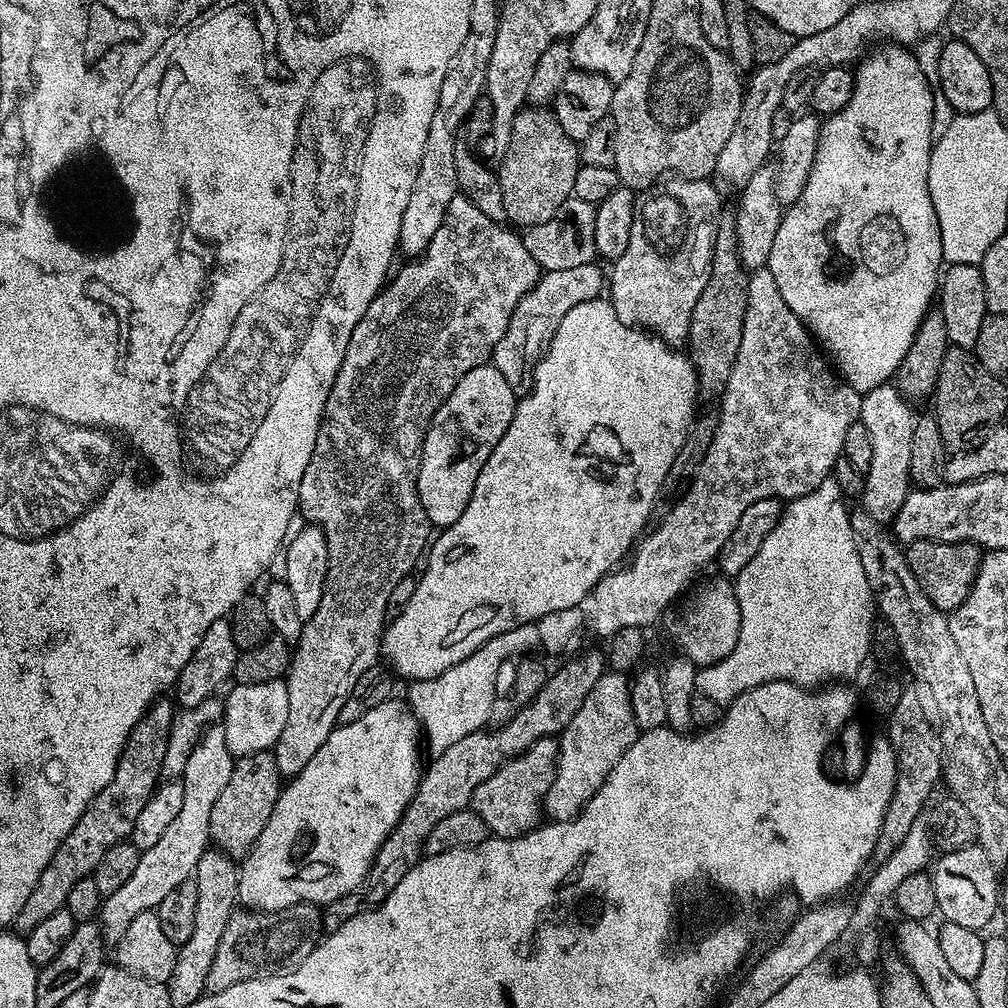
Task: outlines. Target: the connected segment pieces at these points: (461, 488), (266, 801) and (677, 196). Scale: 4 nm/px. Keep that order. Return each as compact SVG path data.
M489 362L467 372L438 406L424 439L418 474L418 498L429 525L437 524L437 529L443 530L458 522L470 494L474 494L474 482L478 482L486 458L502 442L502 434L514 418L517 399L506 378Z
M271 751L239 757L230 770L230 782L226 782L226 787L222 789L222 795L214 801L214 810L210 810L211 843L227 856L231 856L233 860L243 861L248 851L254 846L254 842L258 842L258 834L262 834L266 822L270 822L270 814L278 802L281 791L282 777L278 770L276 757Z
M668 178L663 184L664 188L656 186L641 191L636 197L634 222L630 226L630 246L626 246L626 254L622 254L622 258L611 265L612 272L610 268L610 303L614 306L614 314L618 314L624 324L642 328L673 346L684 346L688 342L694 306L702 295L702 290L706 290L706 282L710 278L716 222L722 211L721 189L708 178Z

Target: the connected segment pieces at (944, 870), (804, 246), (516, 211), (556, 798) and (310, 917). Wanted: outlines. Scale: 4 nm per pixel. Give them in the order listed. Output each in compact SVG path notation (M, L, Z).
M979 843L943 853L939 858L941 860L937 862L936 869L934 864L930 872L939 915L944 920L958 922L958 926L984 930L992 915L998 912L998 869L992 865L990 858L986 858Z
M880 46L869 51L855 65L854 75L856 81L854 90L850 94L850 102L846 102L842 110L827 117L820 125L818 150L814 154L814 166L810 170L810 178L806 178L806 186L798 202L789 204L783 209L778 234L774 238L774 247L770 249L770 258L766 267L770 270L770 274L774 274L774 283L778 285L778 291L782 294L786 306L794 310L794 314L802 321L805 328L822 345L823 351L833 361L836 359L840 363L838 372L844 383L850 385L855 392L863 394L889 383L902 366L902 358L906 358L906 350L910 350L910 342L914 340L914 334L925 313L930 310L931 304L928 303L931 300L933 303L937 295L938 277L941 275L945 259L942 254L938 214L934 214L934 202L930 198L927 182L934 143L932 134L934 98L926 74L922 74L915 55L907 47Z
M525 106L514 118L510 142L502 149L498 175L502 186L502 206L517 229L527 230L554 218L558 206L574 190L574 174L581 166L577 141L562 130L555 111L548 106Z
M605 671L604 676L598 678L598 682L594 682L594 690L586 694L582 706L578 706L578 714L570 718L570 726L566 726L558 737L560 748L556 751L556 777L550 790L546 790L544 795L543 815L552 822L573 820L586 806L586 802L590 802L590 798L598 794L602 782L606 782L610 770L614 770L614 765L618 763L618 758L622 758L622 754L630 750L637 735L638 729L632 709L632 689L629 677L623 672Z
M295 904L277 912L237 910L226 922L214 966L210 966L208 992L221 992L226 986L253 980L255 976L279 974L297 968L322 939L322 912L314 904Z

